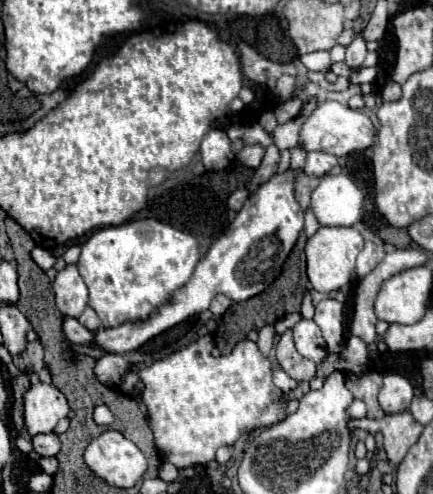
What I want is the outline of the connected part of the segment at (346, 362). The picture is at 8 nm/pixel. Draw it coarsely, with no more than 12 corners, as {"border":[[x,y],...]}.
{"border":[[350,336],[334,362],[336,370],[362,372],[368,348],[362,338]]}

